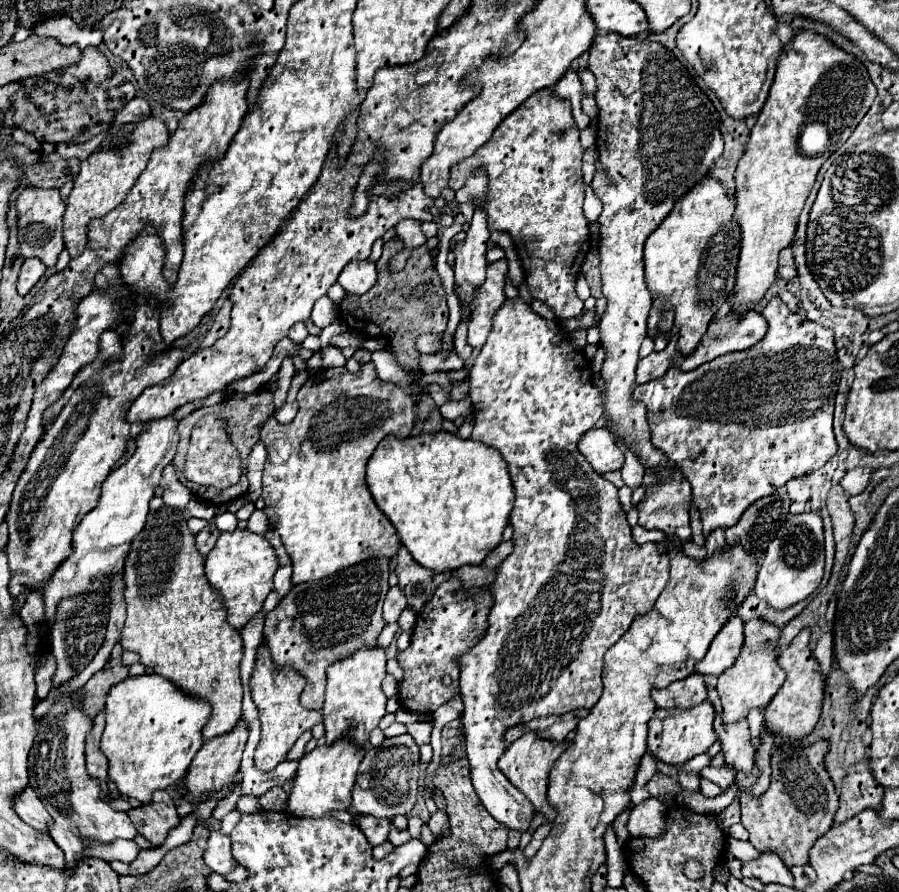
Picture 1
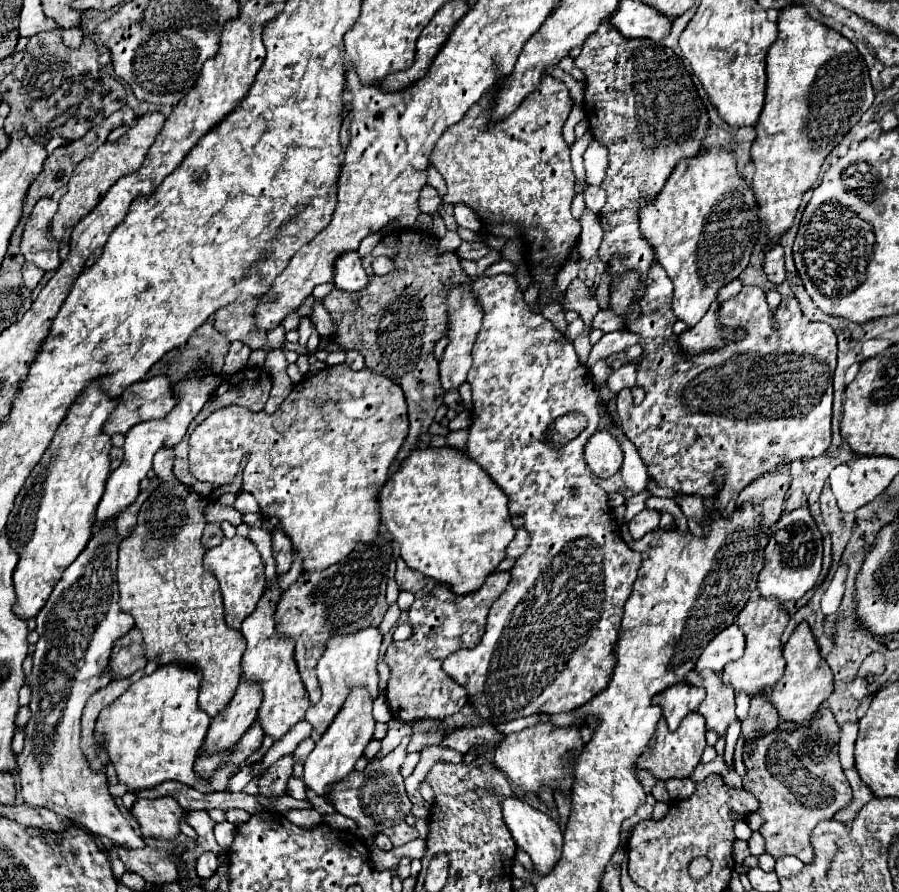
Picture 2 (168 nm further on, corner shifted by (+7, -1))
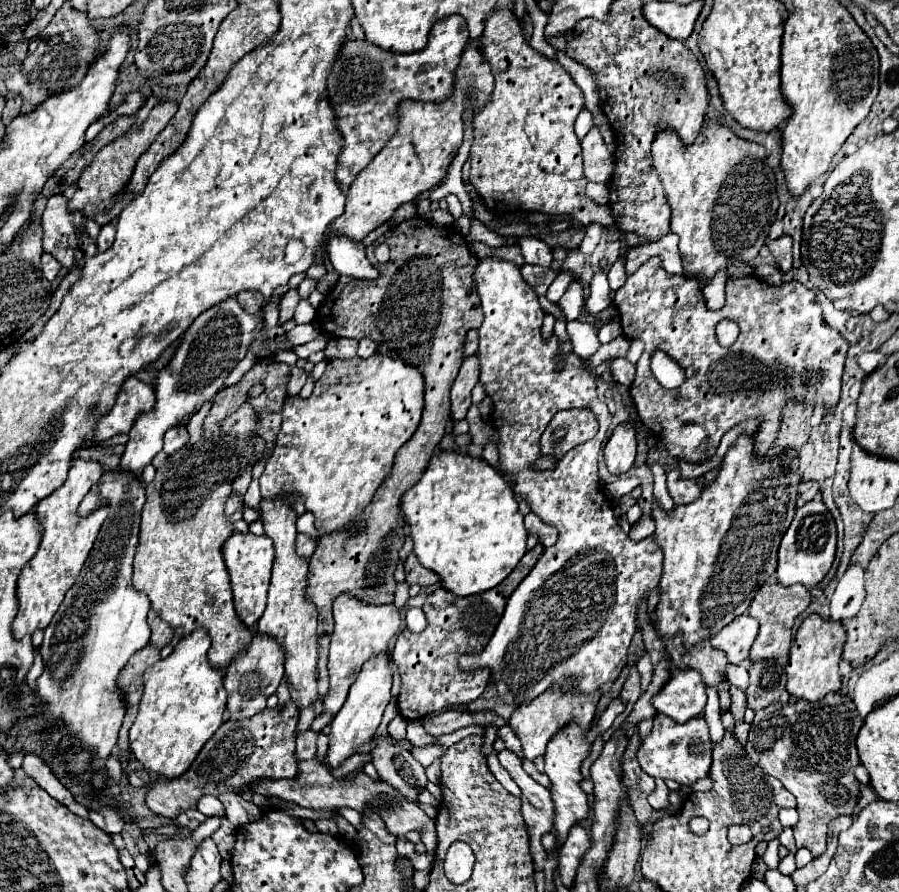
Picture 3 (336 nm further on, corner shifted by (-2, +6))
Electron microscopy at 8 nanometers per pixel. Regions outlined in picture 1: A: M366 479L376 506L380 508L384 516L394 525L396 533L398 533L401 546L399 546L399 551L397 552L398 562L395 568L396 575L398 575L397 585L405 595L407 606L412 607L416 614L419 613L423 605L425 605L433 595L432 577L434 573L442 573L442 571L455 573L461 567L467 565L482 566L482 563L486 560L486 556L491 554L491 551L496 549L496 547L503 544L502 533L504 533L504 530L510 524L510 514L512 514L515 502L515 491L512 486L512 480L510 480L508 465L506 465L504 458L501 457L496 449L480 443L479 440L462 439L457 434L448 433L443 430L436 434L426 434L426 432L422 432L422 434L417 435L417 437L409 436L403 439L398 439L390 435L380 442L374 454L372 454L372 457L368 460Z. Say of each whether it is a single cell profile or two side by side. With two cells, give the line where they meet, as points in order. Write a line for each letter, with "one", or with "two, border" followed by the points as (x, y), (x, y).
A: two, border (401, 546), (419, 564), (435, 572)

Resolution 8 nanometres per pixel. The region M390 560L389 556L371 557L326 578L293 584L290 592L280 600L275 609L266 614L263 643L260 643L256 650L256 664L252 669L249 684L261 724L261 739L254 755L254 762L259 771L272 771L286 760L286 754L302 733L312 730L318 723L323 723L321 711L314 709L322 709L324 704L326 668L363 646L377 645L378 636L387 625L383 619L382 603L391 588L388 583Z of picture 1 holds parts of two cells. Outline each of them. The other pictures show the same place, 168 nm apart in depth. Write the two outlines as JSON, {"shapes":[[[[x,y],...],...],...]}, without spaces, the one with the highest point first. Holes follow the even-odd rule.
{"shapes":[[[[389,556],[371,557],[326,578],[293,584],[290,592],[280,600],[275,609],[266,614],[263,642],[270,648],[274,664],[280,668],[292,666],[306,678],[306,686],[300,697],[302,706],[313,710],[322,709],[327,685],[326,668],[331,663],[348,657],[363,646],[377,645],[378,636],[387,625],[383,619],[382,603],[391,588],[388,583],[390,560]]],[[[265,642],[258,645],[255,659],[249,687],[254,704],[258,708],[261,739],[255,750],[254,762],[259,771],[267,772],[286,760],[286,754],[302,733],[312,730],[318,723],[323,723],[323,715],[321,711],[302,706],[300,697],[306,686],[306,678],[292,666],[276,666]]]]}

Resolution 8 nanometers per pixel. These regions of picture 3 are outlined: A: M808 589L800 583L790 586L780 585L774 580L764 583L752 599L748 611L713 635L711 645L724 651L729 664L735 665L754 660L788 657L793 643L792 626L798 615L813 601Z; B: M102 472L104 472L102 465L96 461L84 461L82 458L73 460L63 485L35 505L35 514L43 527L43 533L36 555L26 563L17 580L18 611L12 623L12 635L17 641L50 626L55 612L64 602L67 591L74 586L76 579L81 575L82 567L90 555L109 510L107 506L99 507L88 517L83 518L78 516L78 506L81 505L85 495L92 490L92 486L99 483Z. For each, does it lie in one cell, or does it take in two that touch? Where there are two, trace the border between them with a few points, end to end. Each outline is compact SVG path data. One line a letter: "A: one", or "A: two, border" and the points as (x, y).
A: two, border (746, 612), (758, 621), (758, 630), (748, 651), (748, 661)
B: one

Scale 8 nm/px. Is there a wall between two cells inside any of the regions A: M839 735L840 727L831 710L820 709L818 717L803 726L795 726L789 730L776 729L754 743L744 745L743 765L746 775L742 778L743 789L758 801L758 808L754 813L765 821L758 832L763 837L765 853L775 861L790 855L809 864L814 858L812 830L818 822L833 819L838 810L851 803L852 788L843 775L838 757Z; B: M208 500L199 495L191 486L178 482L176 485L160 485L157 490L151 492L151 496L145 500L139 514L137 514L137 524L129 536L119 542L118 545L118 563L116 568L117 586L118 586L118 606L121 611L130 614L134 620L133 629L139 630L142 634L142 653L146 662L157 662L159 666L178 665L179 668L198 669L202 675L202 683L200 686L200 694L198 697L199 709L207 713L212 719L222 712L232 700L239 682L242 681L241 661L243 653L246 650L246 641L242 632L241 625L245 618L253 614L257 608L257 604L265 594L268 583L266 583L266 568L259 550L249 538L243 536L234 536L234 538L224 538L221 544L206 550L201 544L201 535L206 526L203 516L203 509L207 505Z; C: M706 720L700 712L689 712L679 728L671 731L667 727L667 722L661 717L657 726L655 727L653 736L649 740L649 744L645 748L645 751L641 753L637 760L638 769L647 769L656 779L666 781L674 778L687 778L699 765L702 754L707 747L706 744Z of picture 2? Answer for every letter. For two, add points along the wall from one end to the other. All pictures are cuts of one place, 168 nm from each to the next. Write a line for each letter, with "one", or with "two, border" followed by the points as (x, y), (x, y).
A: one
B: two, border (206, 550), (201, 563), (218, 584), (224, 620), (230, 627), (239, 630)
C: one

